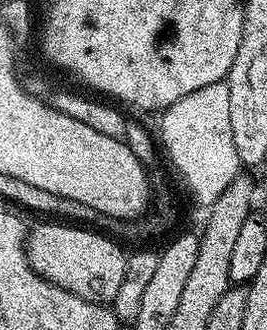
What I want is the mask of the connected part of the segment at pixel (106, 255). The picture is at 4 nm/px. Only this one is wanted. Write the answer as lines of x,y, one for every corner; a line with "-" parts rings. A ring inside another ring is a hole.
72,222
56,223
60,224
40,224
27,233
28,267
44,280
62,286
62,290
70,290
70,294
89,300
91,304
111,305
126,272
126,252
111,235
99,230

